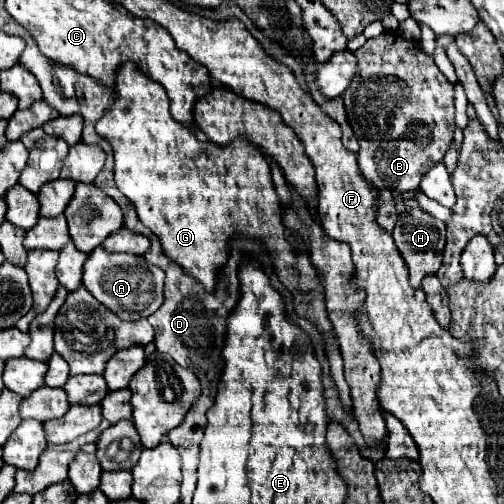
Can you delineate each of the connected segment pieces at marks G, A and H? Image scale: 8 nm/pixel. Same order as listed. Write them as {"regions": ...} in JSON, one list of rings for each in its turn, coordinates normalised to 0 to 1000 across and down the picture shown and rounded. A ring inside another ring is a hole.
{"regions":[[[[240,131],[240,139],[232,139],[232,167],[224,171],[224,183],[228,198],[192,242],[188,258],[224,294],[228,369],[260,397],[280,440],[319,476],[331,512],[363,528],[363,536],[403,560],[411,575],[423,575],[427,544],[435,528],[450,520],[454,472],[470,464],[514,468],[530,476],[530,492],[538,500],[554,556],[585,587],[585,619],[625,639],[641,663],[657,659],[661,651],[649,631],[641,571],[609,508],[609,496],[601,488],[581,492],[569,476],[569,448],[558,437],[558,401],[538,361],[538,333],[522,302],[502,290],[494,274],[466,274],[450,290],[395,278],[375,250],[343,238],[335,222],[335,194],[323,171],[312,171],[312,163],[304,163],[300,155],[288,155],[288,147],[272,139],[272,131]]],[[[200,488],[185,496],[165,532],[165,567],[224,623],[240,635],[268,639],[280,631],[296,631],[304,619],[319,611],[323,587],[323,552],[327,540],[312,528],[288,520],[284,508],[264,504],[216,504]]],[[[808,413],[796,425],[796,437],[780,452],[780,476],[800,504],[808,532],[812,532],[812,556],[819,571],[835,567],[835,556],[843,544],[859,544],[871,536],[879,516],[879,488],[883,488],[883,444],[855,425],[839,421],[835,413]]]]}

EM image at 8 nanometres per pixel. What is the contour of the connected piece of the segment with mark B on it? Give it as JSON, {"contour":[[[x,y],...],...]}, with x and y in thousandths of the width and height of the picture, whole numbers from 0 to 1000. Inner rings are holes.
{"contour":[[[760,63],[748,75],[728,79],[708,103],[712,139],[681,183],[685,218],[692,246],[712,278],[712,329],[716,345],[752,377],[827,377],[835,349],[855,333],[855,325],[871,321],[891,282],[899,278],[903,258],[903,214],[899,214],[899,167],[879,151],[879,143],[863,131],[855,111],[835,107],[827,83],[812,83],[784,63]]]}

